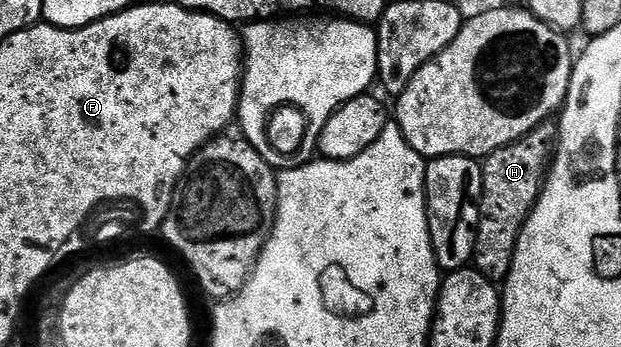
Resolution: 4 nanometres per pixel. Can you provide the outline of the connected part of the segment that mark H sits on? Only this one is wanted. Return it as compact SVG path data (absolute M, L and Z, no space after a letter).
M548 120L529 131L524 138L503 146L482 159L483 195L479 201L479 227L475 237L474 269L490 282L502 283L513 264L519 233L537 204L547 180L553 155L559 144L559 127Z

